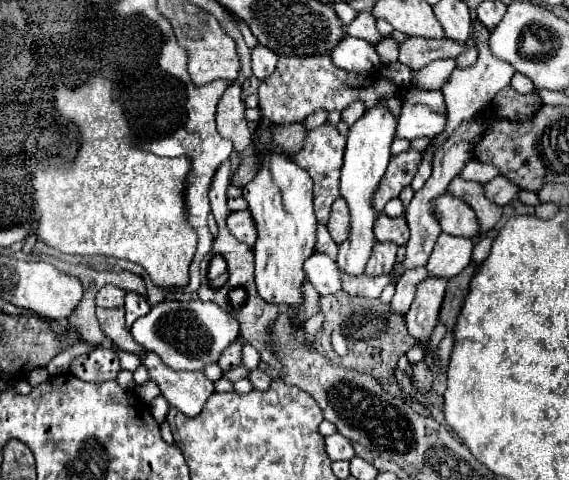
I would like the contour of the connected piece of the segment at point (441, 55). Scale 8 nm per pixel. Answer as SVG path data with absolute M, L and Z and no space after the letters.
M472 21L470 37L466 41L452 41L448 37L442 39L424 39L424 37L410 37L408 41L400 43L400 63L408 65L410 69L422 69L424 65L436 61L436 59L456 59L460 53L478 47L474 25L478 21Z

